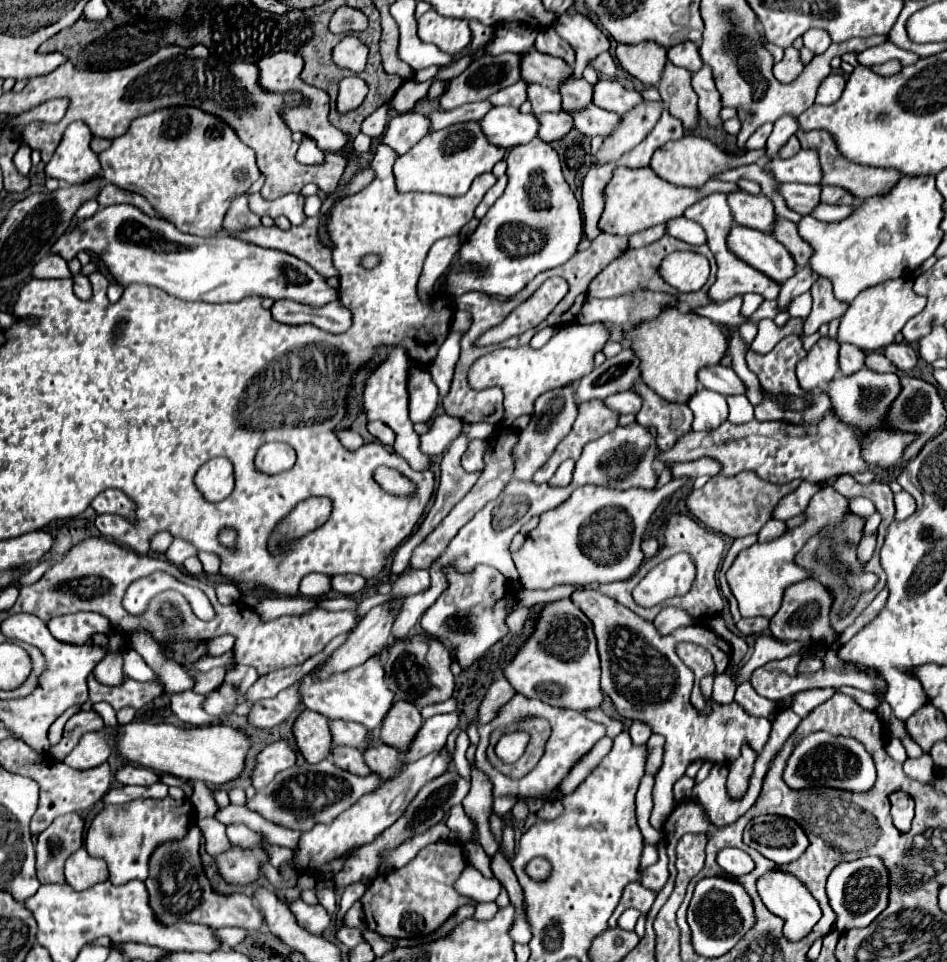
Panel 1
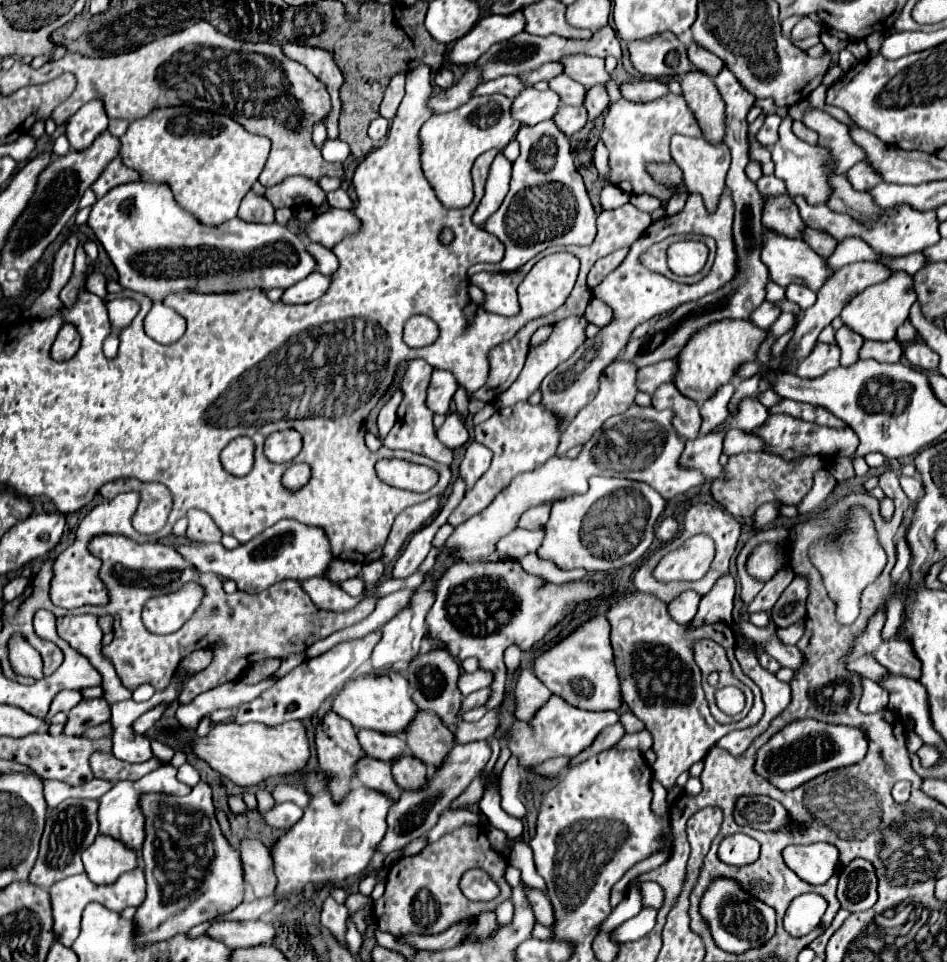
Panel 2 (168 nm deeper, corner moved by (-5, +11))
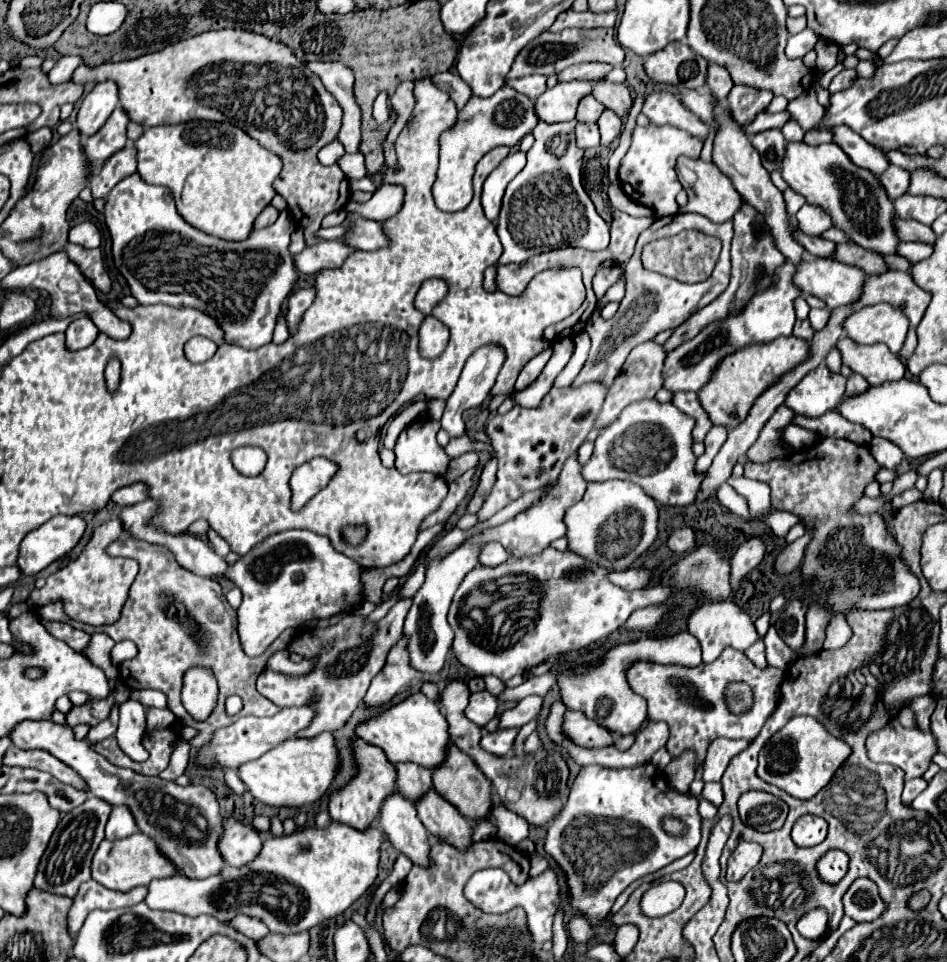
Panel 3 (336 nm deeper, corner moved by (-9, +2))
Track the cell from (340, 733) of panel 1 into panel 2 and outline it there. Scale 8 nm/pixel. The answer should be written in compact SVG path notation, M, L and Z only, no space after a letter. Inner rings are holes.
M360 732L360 744L364 744L364 752L368 752L368 756L382 760L382 762L394 762L400 756L408 754L408 746L406 746L406 738L398 738L398 736L380 736L380 732Z

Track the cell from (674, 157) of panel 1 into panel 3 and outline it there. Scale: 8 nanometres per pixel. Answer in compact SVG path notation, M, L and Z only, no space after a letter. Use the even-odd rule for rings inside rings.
M678 157L676 167L688 167L698 175L696 183L688 189L686 179L682 179L684 191L688 193L688 205L682 207L684 213L700 213L712 223L724 223L734 217L740 207L740 195L736 193L732 181L728 181L728 177L724 177L724 173L720 173L714 163Z

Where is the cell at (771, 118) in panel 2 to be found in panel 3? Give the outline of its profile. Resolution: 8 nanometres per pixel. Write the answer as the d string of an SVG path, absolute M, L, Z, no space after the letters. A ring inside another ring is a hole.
M768 129L768 131L756 133L756 137L752 137L752 145L758 149L762 157L762 165L768 171L774 171L780 167L784 157L784 145L786 145L780 129Z

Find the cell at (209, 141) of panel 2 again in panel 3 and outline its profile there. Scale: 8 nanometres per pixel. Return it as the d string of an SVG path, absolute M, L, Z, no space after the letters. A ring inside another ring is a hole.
M188 121L150 127L134 141L138 173L150 185L172 189L178 213L196 229L228 241L242 241L258 213L274 197L272 181L282 171L276 153L264 149L232 123Z

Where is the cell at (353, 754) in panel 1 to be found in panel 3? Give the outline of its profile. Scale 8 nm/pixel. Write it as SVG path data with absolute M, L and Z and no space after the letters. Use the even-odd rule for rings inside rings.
M392 793L388 801L384 801L378 825L388 835L390 843L408 855L418 865L428 865L428 831L416 815L416 809L402 793Z

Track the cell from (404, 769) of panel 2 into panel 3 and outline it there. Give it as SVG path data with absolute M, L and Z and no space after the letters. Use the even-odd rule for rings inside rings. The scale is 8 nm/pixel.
M434 787L428 797L420 797L420 801L416 801L416 811L428 833L442 835L446 843L458 849L466 849L472 843L470 821L460 815L454 805L448 805L444 797L438 797Z

